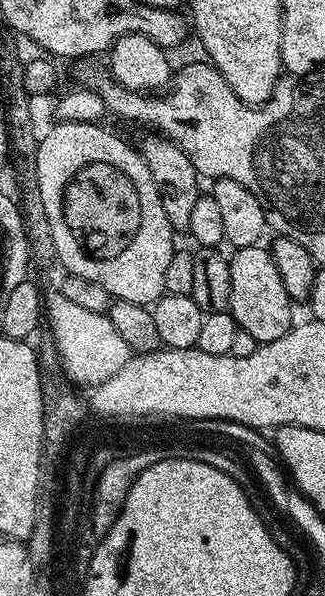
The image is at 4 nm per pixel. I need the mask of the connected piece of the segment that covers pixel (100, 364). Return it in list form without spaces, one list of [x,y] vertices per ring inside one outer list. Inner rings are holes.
[[[55,292],[49,294],[46,298],[46,326],[52,329],[52,338],[56,341],[55,353],[63,373],[80,388],[95,388],[110,380],[110,376],[123,368],[130,357],[126,340],[118,336],[118,328],[114,328],[107,313],[90,312],[90,308],[82,308],[66,300],[66,296]]]

